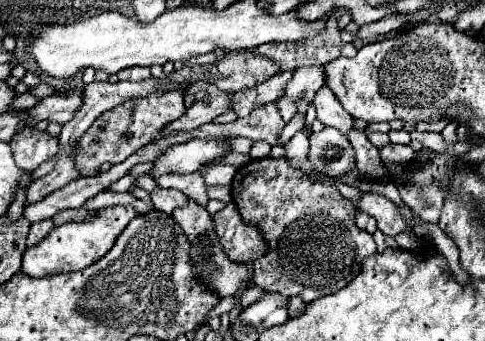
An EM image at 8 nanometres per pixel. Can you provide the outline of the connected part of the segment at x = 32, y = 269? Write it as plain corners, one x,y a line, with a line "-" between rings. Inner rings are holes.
115,205
107,209
99,209
99,213
93,219
87,221
69,221
61,227
55,227
45,241
41,241
37,247
29,247
23,257
21,271
29,277
49,277
59,273
71,273
89,267
91,263
99,261
117,241
117,237
123,233
123,229
129,225
131,219
135,219
139,213
127,205

